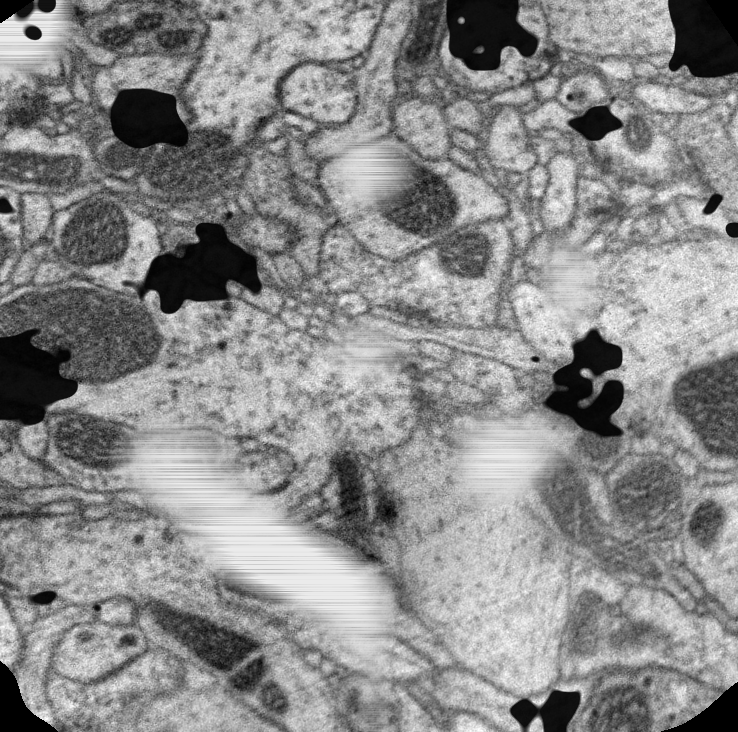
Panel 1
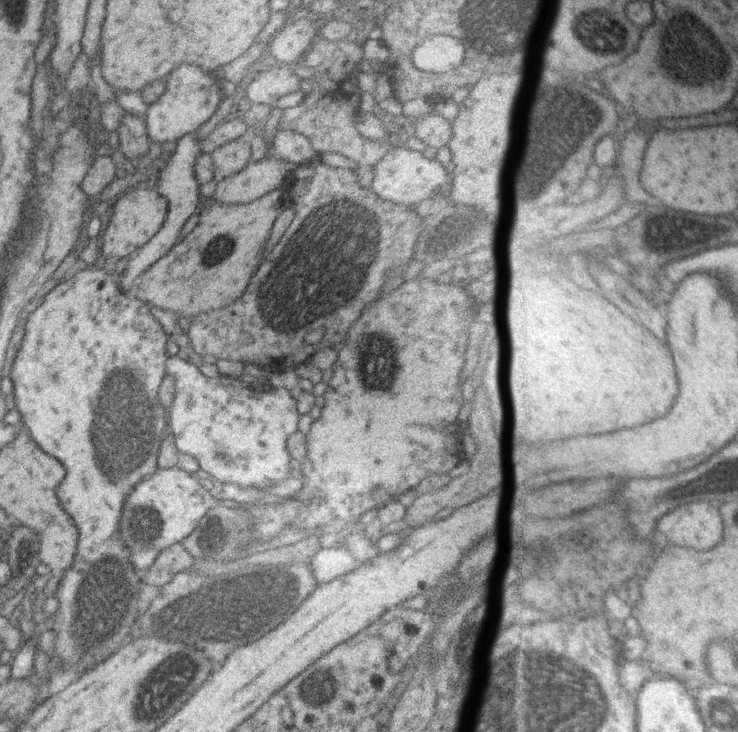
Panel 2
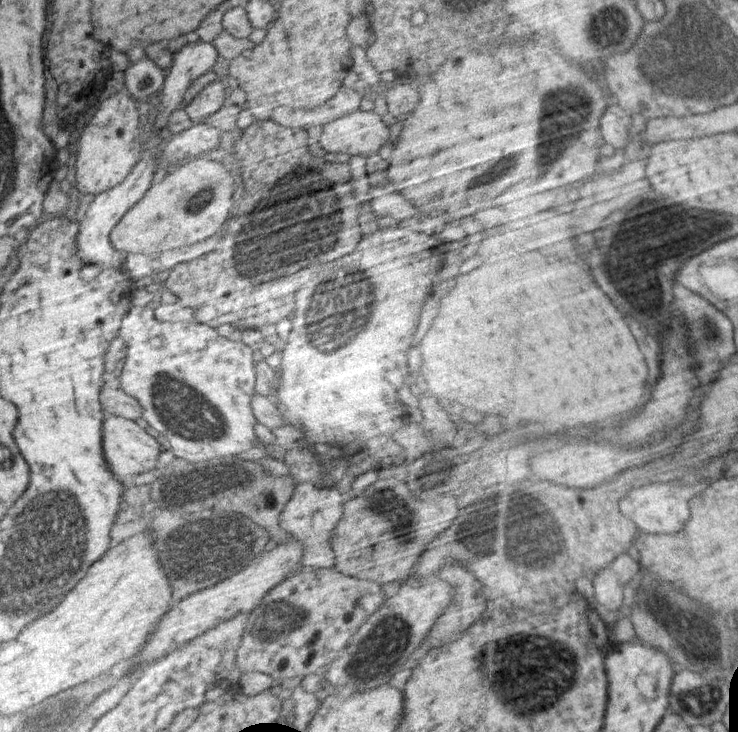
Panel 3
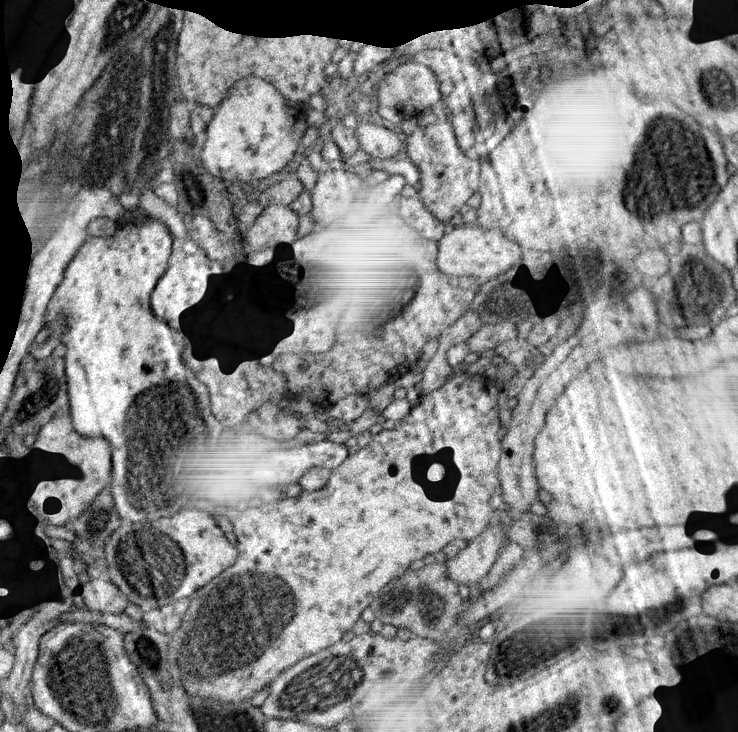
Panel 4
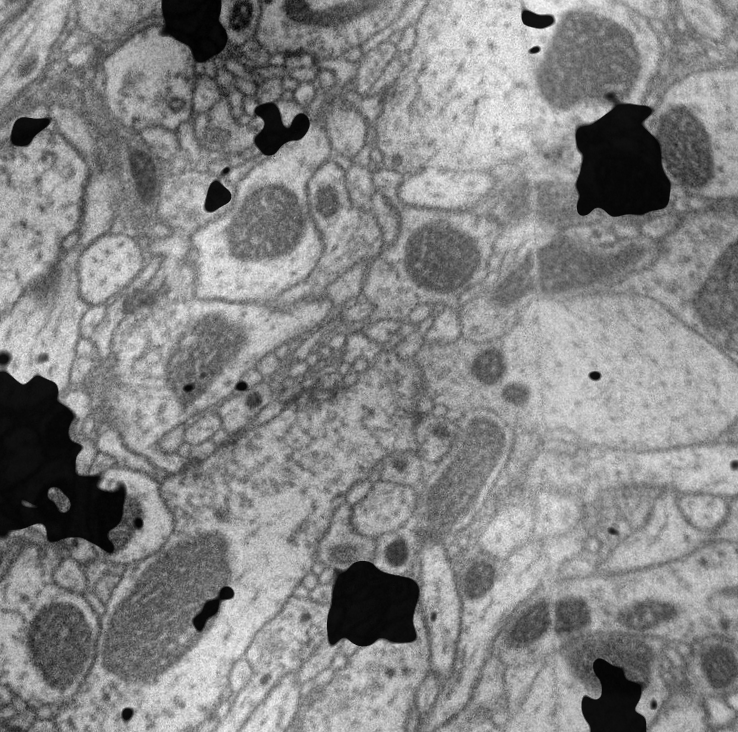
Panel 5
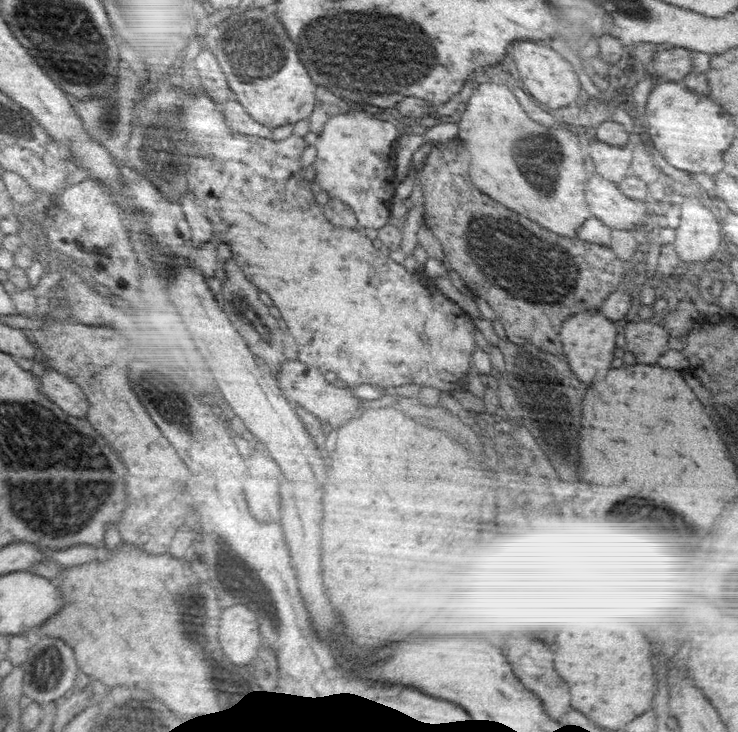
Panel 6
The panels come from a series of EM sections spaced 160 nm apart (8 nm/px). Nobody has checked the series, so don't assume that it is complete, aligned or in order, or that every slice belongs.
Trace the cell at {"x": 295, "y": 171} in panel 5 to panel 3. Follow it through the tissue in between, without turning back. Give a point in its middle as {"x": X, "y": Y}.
{"x": 189, "y": 206}

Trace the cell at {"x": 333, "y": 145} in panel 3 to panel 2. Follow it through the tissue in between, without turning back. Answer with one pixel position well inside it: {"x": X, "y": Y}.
{"x": 404, "y": 177}

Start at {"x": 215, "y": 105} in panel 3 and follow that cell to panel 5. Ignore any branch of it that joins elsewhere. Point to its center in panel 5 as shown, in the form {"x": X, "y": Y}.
{"x": 188, "y": 199}

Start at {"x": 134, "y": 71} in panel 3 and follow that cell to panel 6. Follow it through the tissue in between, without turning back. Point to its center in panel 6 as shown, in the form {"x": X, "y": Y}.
{"x": 692, "y": 131}

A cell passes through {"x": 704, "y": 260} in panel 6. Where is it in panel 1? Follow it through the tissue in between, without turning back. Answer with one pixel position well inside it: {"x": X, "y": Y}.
{"x": 556, "y": 205}

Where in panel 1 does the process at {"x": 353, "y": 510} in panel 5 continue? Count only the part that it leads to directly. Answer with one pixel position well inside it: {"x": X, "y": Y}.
{"x": 259, "y": 472}

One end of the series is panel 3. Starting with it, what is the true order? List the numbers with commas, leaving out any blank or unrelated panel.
3, 2, 6, 4, 1, 5

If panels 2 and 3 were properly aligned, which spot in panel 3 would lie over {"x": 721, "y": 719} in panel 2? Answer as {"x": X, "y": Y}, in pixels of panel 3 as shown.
{"x": 673, "y": 710}

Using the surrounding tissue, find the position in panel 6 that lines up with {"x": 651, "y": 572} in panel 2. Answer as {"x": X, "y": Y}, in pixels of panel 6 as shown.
{"x": 195, "y": 595}

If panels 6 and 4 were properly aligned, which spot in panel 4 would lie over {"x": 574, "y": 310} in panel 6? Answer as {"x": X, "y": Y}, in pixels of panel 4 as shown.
{"x": 432, "y": 258}

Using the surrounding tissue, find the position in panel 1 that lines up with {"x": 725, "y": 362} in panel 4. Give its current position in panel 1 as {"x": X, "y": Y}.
{"x": 601, "y": 566}

